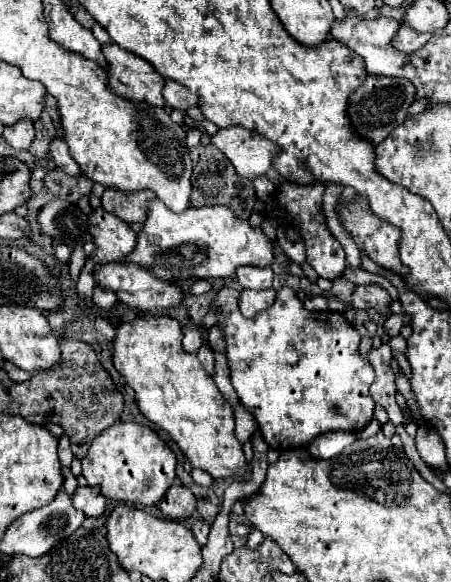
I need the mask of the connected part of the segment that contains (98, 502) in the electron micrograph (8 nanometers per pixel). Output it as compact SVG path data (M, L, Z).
M98 486L78 488L76 494L72 496L72 502L76 510L82 510L86 516L92 516L92 518L102 516L106 510L106 498L102 496Z

